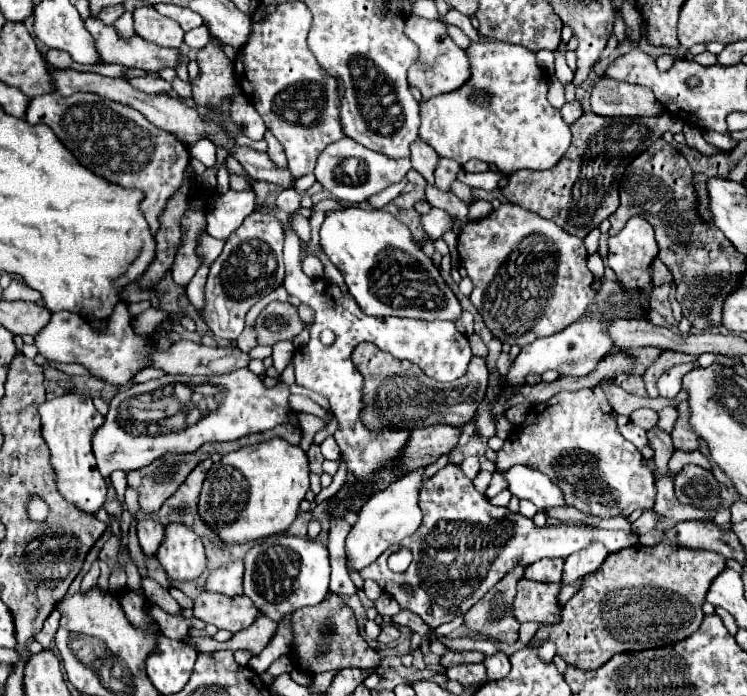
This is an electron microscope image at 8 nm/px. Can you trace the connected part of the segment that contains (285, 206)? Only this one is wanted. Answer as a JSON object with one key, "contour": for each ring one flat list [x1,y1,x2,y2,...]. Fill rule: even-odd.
{"contour":[[285,189,285,191,281,191,281,193,277,195,275,207,291,215,291,213,299,207,299,201,301,201,301,195,297,195,295,189]]}

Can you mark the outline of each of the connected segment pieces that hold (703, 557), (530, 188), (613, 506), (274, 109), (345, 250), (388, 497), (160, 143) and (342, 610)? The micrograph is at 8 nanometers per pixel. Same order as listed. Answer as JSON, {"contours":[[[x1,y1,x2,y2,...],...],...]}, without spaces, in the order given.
{"contours":[[[659,543,655,547,635,545,623,551,611,553,603,565,583,577,581,589,567,601,561,611,561,621,557,625,541,627,535,639,551,639,557,645,557,653,575,667,581,669,597,669,615,653,623,651,639,651,647,647,663,647,677,643,689,637,703,621,701,605,705,601,707,589,715,575,719,575,725,567,721,555,703,551,703,549,685,549,685,547,671,547,671,543]],[[583,113,573,125,573,141,563,159,547,171,515,171,503,195,545,219,555,221,567,233,585,237,619,207,619,181,625,167,655,143,665,131,679,133,683,121,665,113,661,117,601,117]],[[601,385,593,389,581,389,577,393,561,391,547,403,533,405,527,411,521,427,515,427,509,441,505,441,503,449,497,451,497,469,509,469,511,465,527,465,531,469,543,471,565,495,567,503,585,515,595,515,599,519,611,517,629,517,635,509,651,509,655,501,655,485,653,473,645,465,643,455,619,435,617,413,607,399,607,391]],[[301,1,279,3,277,9,253,23,247,47,235,57,235,73,243,93,255,105,267,129,283,145,291,175,303,177,315,169,319,153,345,137,339,125,339,91,335,77,325,75,307,47,311,13]],[[345,207,327,211,321,225,321,247,331,263,343,273,345,283,357,305,367,315,397,315,413,319,453,321,461,305,443,281,433,261,415,247,409,229,385,211]],[[425,467,405,473,387,489,381,489,375,495,371,495,369,501,361,507,359,519,351,527,347,535,347,543,345,543,347,557,353,569,361,571,369,563,373,563,385,549,399,545,405,537,411,537,417,531,423,517,419,509,419,491,423,487,423,475,425,475]],[[47,93,47,95,39,95,35,99,29,101,25,119,35,125,35,123,45,123,53,129,53,133,57,135,57,139,75,155,75,159,87,167,89,171,93,171,97,177,111,181,119,187,125,189,139,189,143,191,143,199,139,203,147,223,149,223,149,231,151,235,155,235,159,231,159,213,165,209,167,199,181,187,183,183,183,173,185,167,189,163,189,151,187,147,175,139,171,133,155,127,153,123,149,123,139,111,115,103,111,99,105,99,101,95,95,93,75,93,71,97,61,97,59,93]],[[329,593,323,603,315,607,303,607,293,613,291,617,291,629,293,629,293,643,291,653,297,655,295,667,299,671,305,671,309,675,335,671,341,667,359,667,363,671,371,671,379,667,379,653,367,645,367,641,361,637,361,631,357,627,357,619,351,611,351,607,335,593]]]}

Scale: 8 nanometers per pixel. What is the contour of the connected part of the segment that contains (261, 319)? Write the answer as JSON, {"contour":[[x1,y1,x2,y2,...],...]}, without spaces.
{"contour":[[271,301,257,317,253,331,259,345,273,345,283,339,291,341,303,327,305,325,297,315,297,307,291,303]]}

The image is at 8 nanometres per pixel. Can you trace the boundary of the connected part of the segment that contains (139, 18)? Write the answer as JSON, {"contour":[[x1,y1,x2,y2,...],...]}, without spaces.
{"contour":[[139,7,133,11,135,33,145,41,163,47,179,47,185,31,173,19,167,19,155,11,155,7]]}

